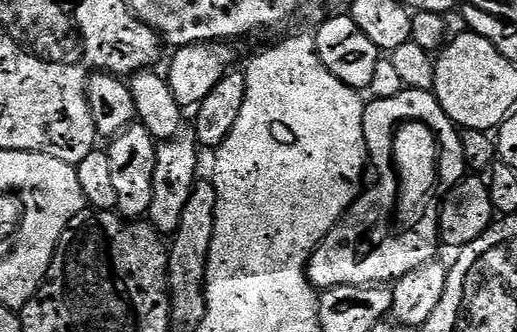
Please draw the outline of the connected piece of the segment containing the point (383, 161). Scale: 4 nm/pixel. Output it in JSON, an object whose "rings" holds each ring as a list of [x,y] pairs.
{"rings":[[[405,89],[398,97],[369,98],[364,104],[362,133],[368,150],[370,167],[376,170],[380,180],[373,187],[365,186],[360,196],[348,208],[332,232],[317,245],[308,259],[308,280],[317,292],[323,293],[335,287],[374,287],[392,285],[397,279],[406,277],[414,269],[433,262],[437,258],[436,250],[441,250],[439,230],[435,226],[424,227],[421,231],[400,231],[397,235],[388,235],[388,211],[393,208],[397,194],[397,180],[394,172],[394,141],[388,135],[397,136],[392,129],[400,131],[404,125],[400,119],[413,125],[420,119],[428,119],[426,126],[435,132],[443,150],[459,156],[462,152],[460,131],[452,118],[442,109],[432,91]]]}

